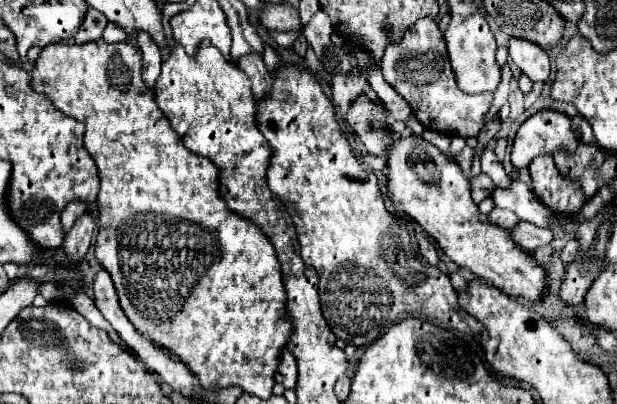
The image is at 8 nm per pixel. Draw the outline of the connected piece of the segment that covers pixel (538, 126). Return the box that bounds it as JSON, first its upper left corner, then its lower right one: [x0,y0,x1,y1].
[512,109,578,167]

